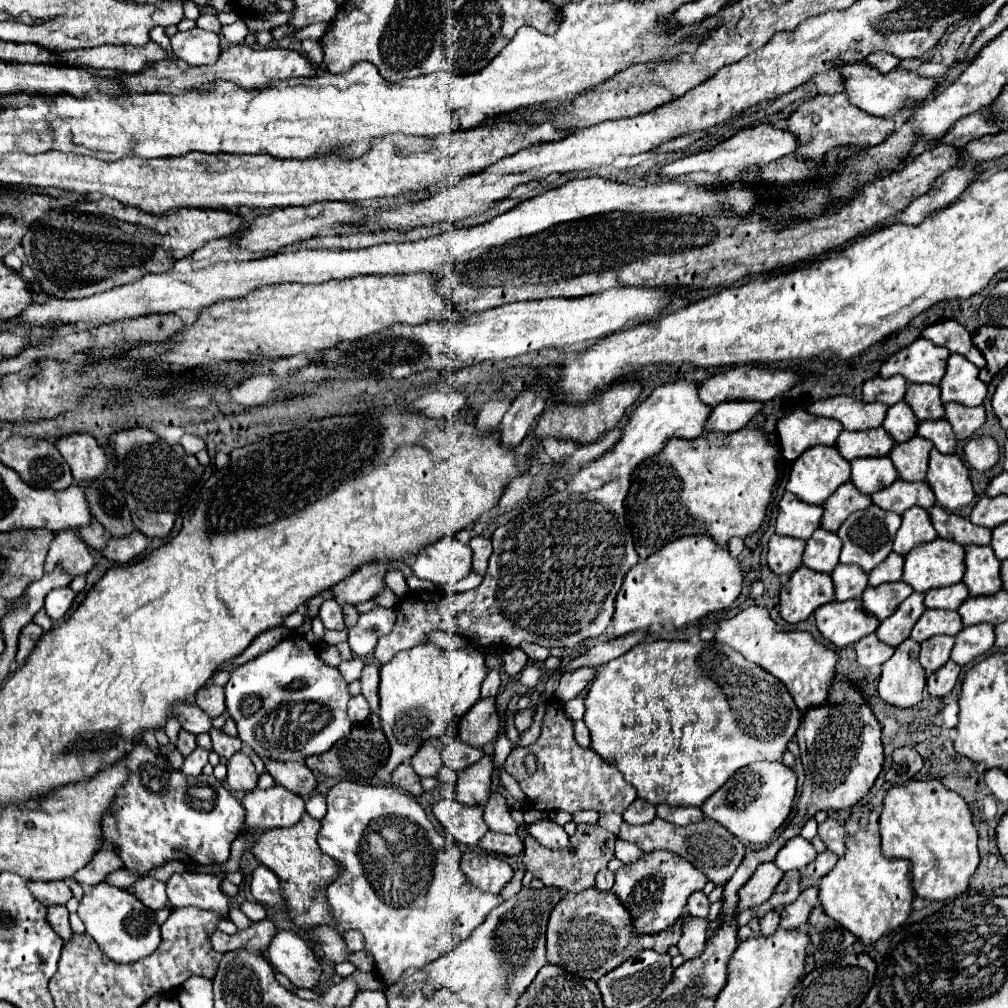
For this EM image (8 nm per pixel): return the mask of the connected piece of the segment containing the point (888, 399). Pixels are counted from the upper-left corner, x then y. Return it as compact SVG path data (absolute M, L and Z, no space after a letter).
M875 376L863 384L863 400L865 402L883 402L887 406L893 406L903 400L907 390L907 380L903 376L893 378L881 378Z

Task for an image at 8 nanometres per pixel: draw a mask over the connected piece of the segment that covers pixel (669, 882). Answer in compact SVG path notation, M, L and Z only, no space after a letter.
M655 850L655 852L643 852L643 856L637 862L625 864L623 868L619 868L615 872L613 892L635 918L637 932L655 934L655 932L663 932L665 928L669 928L683 914L683 910L661 910L661 886L665 890L667 900L673 906L685 906L687 896L691 896L697 890L703 890L705 884L707 884L705 874L693 868L691 864L687 864L687 860L667 850Z

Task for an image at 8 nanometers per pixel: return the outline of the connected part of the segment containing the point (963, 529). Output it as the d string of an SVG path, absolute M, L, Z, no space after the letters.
M933 506L929 510L929 516L933 520L933 526L937 534L945 540L955 540L957 544L989 544L991 542L991 530L985 526L975 526L967 518L961 518L957 514L951 514L939 506Z

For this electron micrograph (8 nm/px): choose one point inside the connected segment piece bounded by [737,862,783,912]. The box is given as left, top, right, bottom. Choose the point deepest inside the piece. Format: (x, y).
(761, 885)

